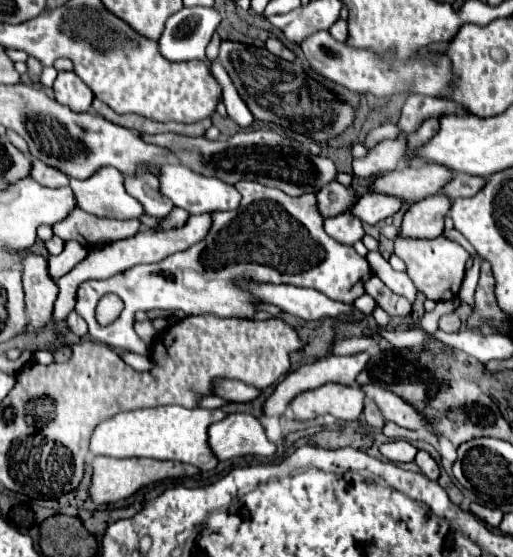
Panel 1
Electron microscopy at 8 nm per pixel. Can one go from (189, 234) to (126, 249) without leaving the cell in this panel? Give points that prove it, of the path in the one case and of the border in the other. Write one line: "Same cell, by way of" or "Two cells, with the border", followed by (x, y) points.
Same cell, by way of (157, 243)

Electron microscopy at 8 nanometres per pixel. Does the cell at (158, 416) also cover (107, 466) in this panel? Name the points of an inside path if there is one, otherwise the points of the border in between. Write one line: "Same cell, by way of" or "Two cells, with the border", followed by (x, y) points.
Two cells, with the border (92, 457), (110, 456), (120, 459), (137, 457), (179, 461), (180, 463), (196, 466), (198, 469), (201, 469), (201, 472)

